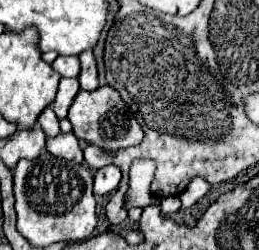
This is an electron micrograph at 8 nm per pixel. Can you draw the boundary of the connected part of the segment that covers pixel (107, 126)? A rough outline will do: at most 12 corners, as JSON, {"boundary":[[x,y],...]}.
{"boundary":[[112,87],[80,91],[74,135],[106,149],[136,145],[142,129]]}

